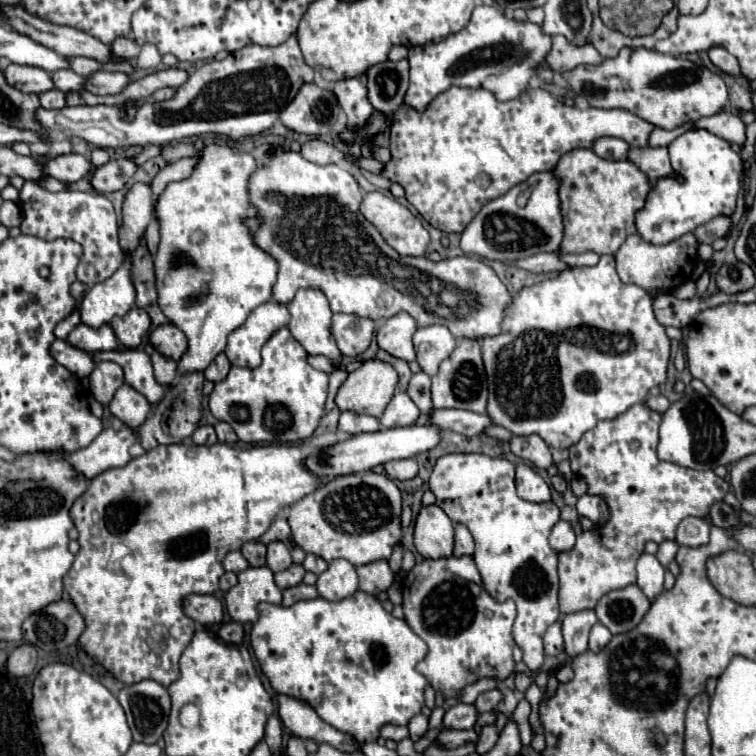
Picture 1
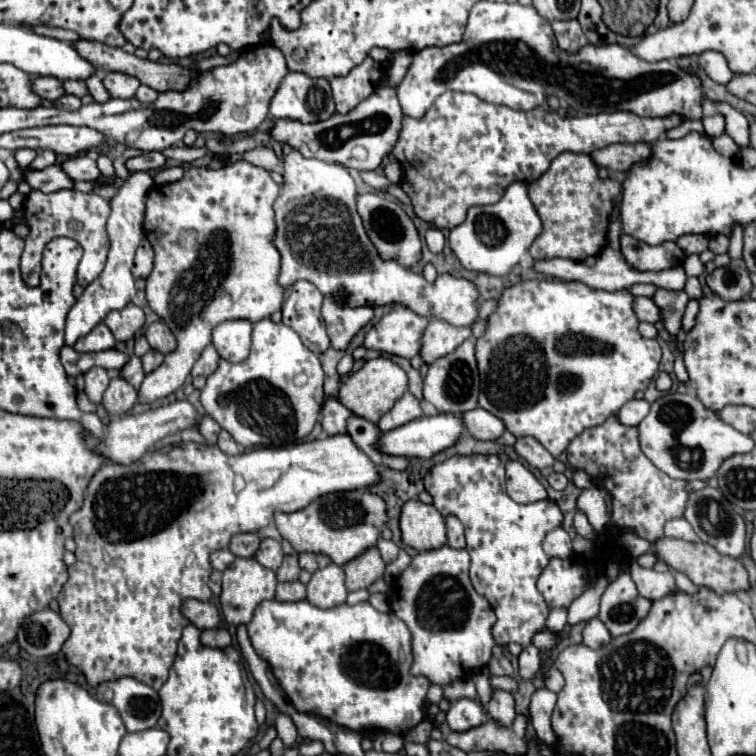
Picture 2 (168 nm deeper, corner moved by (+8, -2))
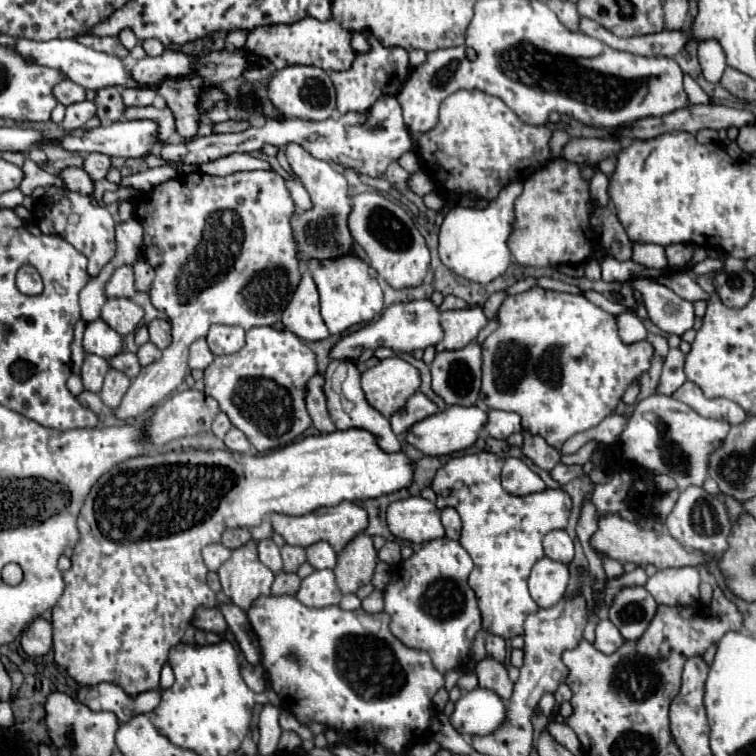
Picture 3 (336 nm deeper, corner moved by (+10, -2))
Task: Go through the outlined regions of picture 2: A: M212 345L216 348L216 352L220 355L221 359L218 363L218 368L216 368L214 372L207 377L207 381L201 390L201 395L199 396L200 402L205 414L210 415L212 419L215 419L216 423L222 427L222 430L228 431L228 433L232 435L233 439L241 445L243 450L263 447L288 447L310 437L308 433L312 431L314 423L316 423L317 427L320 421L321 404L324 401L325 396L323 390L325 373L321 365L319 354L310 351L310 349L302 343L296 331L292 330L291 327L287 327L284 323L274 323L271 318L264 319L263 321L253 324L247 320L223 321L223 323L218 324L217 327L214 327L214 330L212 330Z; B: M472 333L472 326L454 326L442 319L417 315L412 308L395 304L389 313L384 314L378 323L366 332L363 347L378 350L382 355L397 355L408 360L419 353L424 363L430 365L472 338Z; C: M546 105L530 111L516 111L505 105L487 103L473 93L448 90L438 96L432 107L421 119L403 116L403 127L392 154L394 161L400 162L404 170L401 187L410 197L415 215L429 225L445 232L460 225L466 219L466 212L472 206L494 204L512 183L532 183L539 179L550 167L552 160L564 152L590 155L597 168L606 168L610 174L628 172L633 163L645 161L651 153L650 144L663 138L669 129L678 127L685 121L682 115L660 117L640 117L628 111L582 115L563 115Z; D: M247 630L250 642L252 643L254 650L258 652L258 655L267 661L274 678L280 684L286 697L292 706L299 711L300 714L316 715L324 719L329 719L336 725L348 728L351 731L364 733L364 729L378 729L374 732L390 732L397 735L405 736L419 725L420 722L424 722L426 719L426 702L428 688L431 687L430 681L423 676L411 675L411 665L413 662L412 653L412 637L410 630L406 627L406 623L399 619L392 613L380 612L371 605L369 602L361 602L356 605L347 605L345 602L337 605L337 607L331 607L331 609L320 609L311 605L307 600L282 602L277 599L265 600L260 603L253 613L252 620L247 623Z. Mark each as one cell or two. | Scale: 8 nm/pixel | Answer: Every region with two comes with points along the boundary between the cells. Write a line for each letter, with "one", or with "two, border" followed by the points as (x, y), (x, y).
A: two, border (253, 324), (247, 356), (239, 362), (232, 362), (226, 358), (221, 358)
B: two, border (429, 318), (421, 336), (419, 352)
C: two, border (649, 144), (643, 141), (632, 143), (615, 142), (596, 148), (589, 154)
D: one

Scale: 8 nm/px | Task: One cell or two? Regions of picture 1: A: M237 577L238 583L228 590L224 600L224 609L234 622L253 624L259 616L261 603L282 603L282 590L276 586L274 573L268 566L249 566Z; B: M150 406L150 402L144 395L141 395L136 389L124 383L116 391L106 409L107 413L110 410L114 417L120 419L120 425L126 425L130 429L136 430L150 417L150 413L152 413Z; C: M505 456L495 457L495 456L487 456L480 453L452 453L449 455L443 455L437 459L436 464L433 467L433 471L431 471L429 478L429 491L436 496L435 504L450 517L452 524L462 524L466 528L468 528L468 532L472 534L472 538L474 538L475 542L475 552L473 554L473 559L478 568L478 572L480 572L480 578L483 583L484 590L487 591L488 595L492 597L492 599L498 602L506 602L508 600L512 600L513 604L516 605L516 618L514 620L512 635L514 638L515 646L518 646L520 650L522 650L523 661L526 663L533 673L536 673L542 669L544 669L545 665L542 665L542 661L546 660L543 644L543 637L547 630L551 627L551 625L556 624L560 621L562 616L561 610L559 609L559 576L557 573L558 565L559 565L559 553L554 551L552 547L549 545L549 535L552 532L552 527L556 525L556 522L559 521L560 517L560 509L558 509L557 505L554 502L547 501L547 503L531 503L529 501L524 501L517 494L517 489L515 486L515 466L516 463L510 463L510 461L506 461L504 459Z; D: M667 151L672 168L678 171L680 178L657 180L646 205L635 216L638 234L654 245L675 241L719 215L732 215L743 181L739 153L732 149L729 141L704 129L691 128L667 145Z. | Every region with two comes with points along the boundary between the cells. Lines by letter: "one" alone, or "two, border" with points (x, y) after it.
A: one
B: one
C: one
D: one

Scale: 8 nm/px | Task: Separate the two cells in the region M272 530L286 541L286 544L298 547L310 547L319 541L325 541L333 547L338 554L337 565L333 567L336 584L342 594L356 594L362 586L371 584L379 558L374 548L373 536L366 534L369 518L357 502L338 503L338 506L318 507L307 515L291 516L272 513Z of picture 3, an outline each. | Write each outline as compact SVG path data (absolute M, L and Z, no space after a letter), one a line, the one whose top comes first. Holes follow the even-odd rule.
M343 502L338 503L338 506L318 507L317 510L300 516L272 513L268 518L271 519L272 530L283 537L286 544L306 548L319 541L325 541L333 547L337 554L340 554L356 535L365 533L369 524L368 512L357 505L357 502Z
M366 532L356 535L338 554L337 565L333 567L341 593L356 594L360 587L370 585L378 562L373 536Z

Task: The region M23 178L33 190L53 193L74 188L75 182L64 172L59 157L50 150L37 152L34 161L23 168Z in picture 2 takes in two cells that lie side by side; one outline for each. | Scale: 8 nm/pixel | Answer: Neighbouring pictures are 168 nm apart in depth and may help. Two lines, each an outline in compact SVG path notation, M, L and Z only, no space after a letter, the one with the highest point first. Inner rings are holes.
M44 150L37 152L37 156L34 161L28 165L29 171L40 171L41 169L46 169L46 167L51 167L59 161L59 157L50 150Z
M60 161L41 169L40 171L29 171L23 168L23 178L33 190L42 191L43 193L53 193L62 189L70 190L74 188L75 182L64 172Z

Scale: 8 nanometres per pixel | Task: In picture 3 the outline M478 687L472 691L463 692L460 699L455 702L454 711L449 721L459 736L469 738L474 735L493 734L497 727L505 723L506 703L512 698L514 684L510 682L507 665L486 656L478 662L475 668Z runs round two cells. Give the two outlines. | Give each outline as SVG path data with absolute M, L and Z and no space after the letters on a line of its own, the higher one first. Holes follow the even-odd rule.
M486 656L475 668L478 685L496 693L505 703L512 698L514 684L510 682L507 665Z
M480 686L463 692L455 702L449 721L459 736L493 734L505 723L506 703L496 693Z

